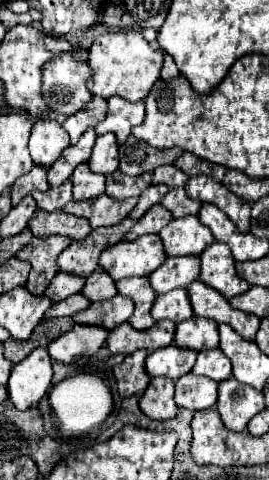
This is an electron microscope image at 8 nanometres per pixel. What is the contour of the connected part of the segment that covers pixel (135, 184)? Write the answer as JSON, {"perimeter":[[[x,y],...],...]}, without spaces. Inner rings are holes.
{"perimeter":[[[116,170],[114,174],[106,176],[106,192],[108,196],[116,198],[116,200],[126,200],[130,196],[140,196],[140,192],[152,184],[152,174],[140,174],[140,176],[128,176],[122,174],[120,170]]]}

